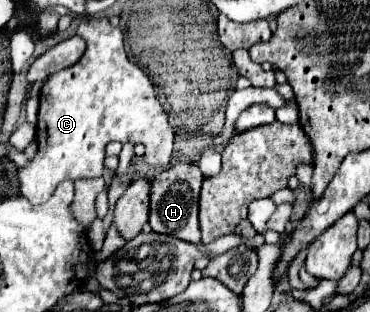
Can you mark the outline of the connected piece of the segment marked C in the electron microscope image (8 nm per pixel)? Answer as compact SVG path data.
M92 17L86 19L78 25L76 35L80 35L86 41L86 53L82 59L54 75L48 77L40 91L40 111L38 111L38 153L28 165L28 169L18 171L18 183L20 183L20 193L28 201L40 205L52 197L56 191L56 185L60 181L76 181L84 177L100 177L102 175L102 163L104 163L104 147L110 141L120 141L120 143L142 143L146 147L144 161L150 167L166 169L172 157L172 145L174 145L174 131L168 125L168 113L156 99L152 81L148 75L130 59L126 57L124 51L124 37L118 27L112 27L106 17Z

